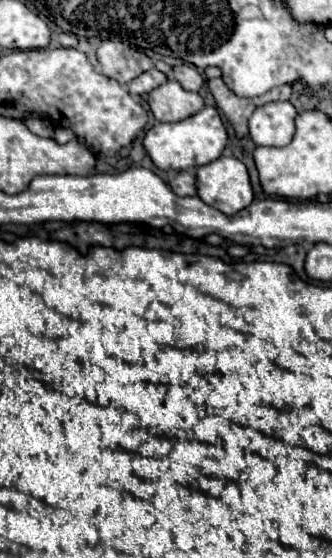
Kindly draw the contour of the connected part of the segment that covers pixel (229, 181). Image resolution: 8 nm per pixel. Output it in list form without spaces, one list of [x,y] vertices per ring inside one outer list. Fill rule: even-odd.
[[[221,156],[195,172],[197,196],[223,214],[239,212],[253,200],[247,168],[235,156]]]

